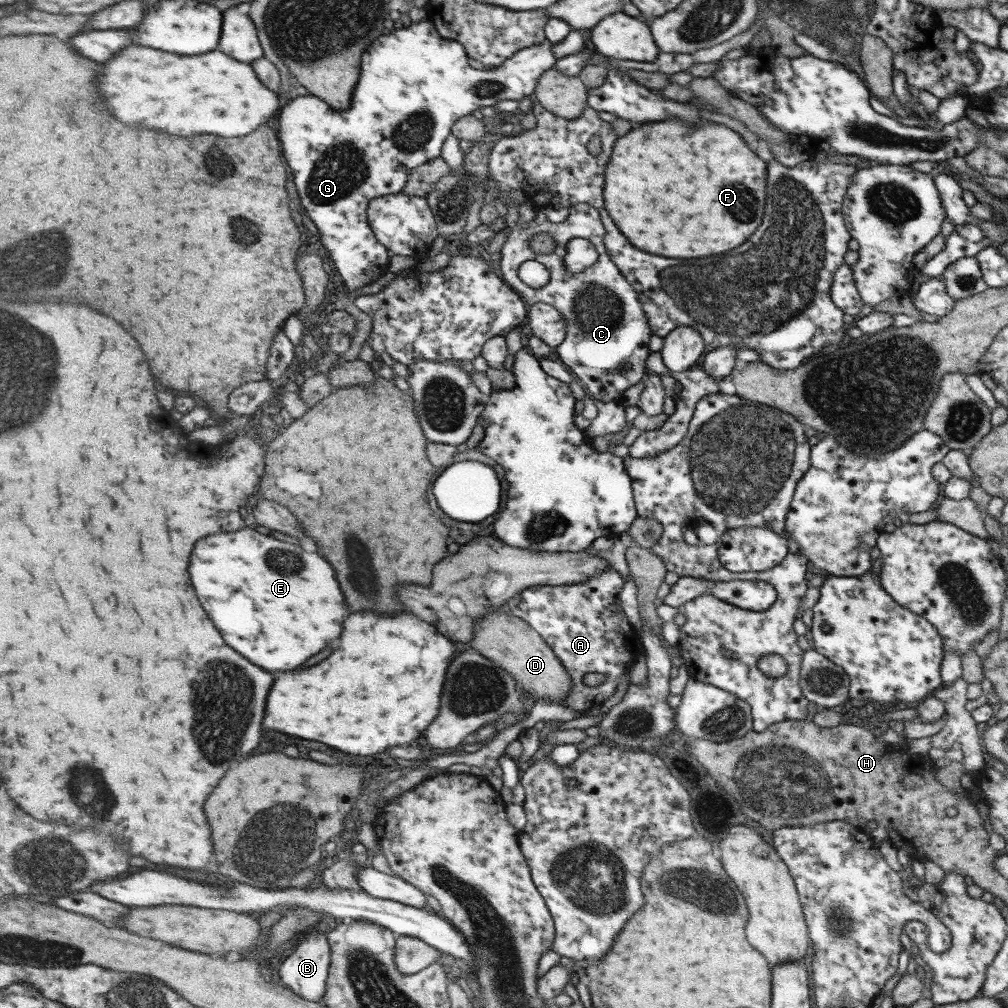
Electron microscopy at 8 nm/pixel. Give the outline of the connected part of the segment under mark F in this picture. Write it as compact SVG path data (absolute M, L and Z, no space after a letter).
M675 118L669 122L649 122L633 128L617 142L607 170L607 210L611 218L617 218L617 226L627 234L629 242L641 246L641 250L649 250L649 254L667 258L699 258L707 256L707 250L721 254L745 242L759 226L765 204L765 166L766 162L745 146L741 136L725 125L683 124Z

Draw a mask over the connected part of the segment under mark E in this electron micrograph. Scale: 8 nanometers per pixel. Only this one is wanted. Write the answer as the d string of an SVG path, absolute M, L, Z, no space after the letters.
M247 526L233 534L215 534L205 538L205 542L197 542L189 572L197 596L205 610L209 610L213 622L217 622L221 634L225 634L225 640L245 658L269 672L285 672L305 664L343 634L349 606L341 584L337 582L335 568L325 560L325 554L317 554L317 550L303 550L301 546L275 540L257 532L253 526Z

